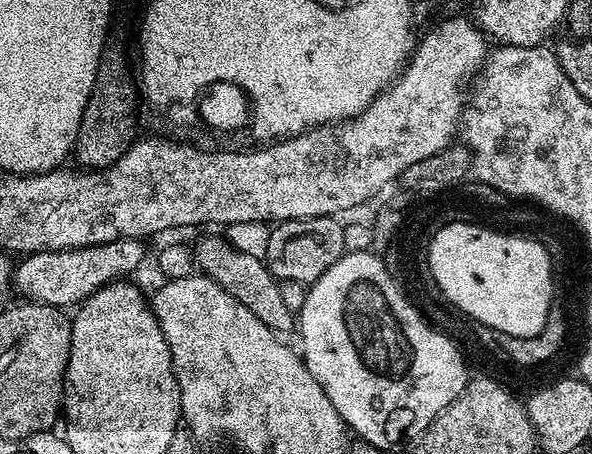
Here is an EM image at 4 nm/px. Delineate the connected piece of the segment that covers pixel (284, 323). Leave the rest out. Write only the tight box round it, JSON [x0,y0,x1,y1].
[192,234,296,333]

